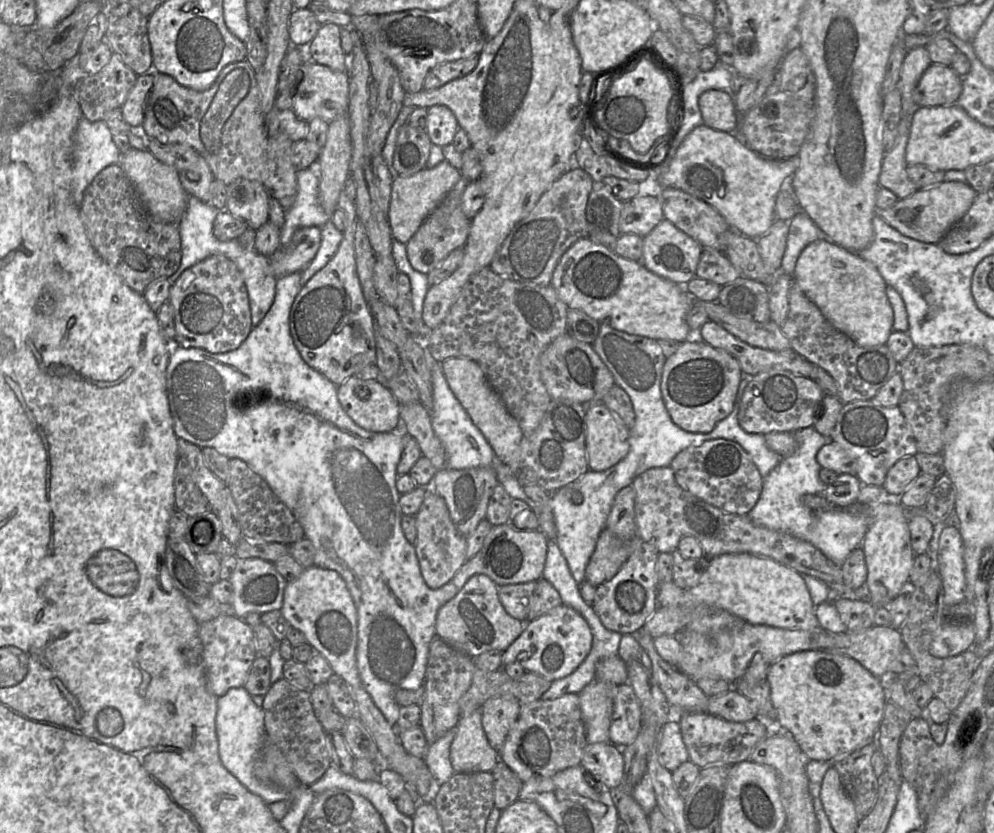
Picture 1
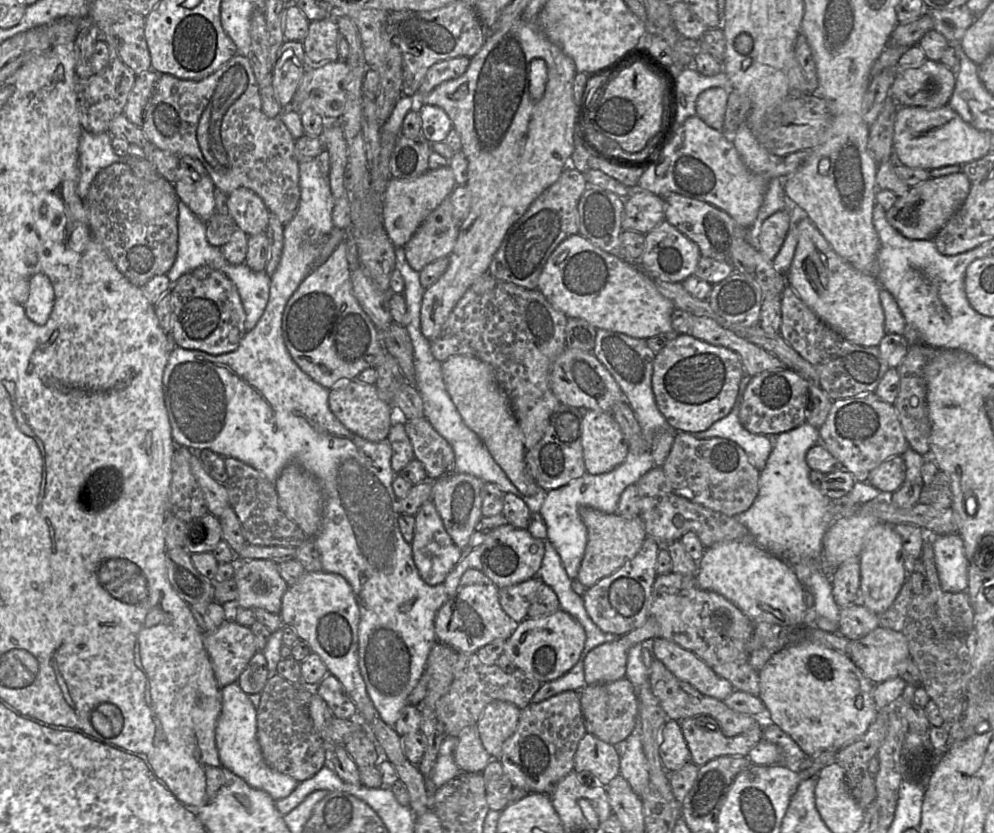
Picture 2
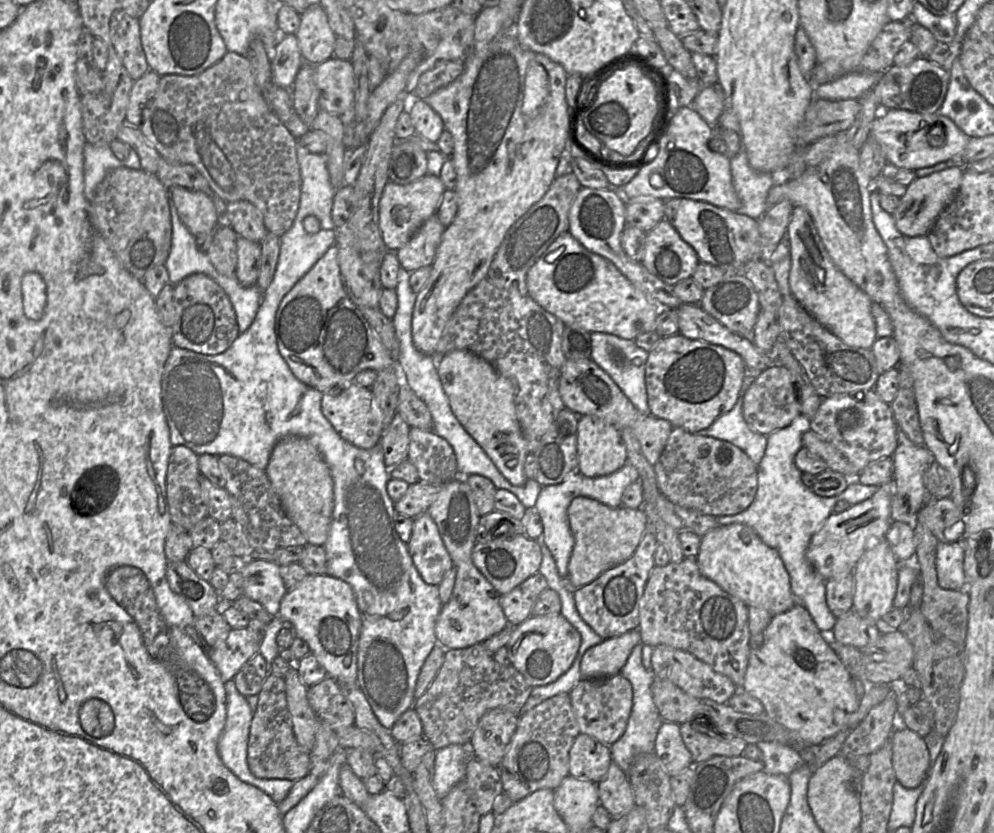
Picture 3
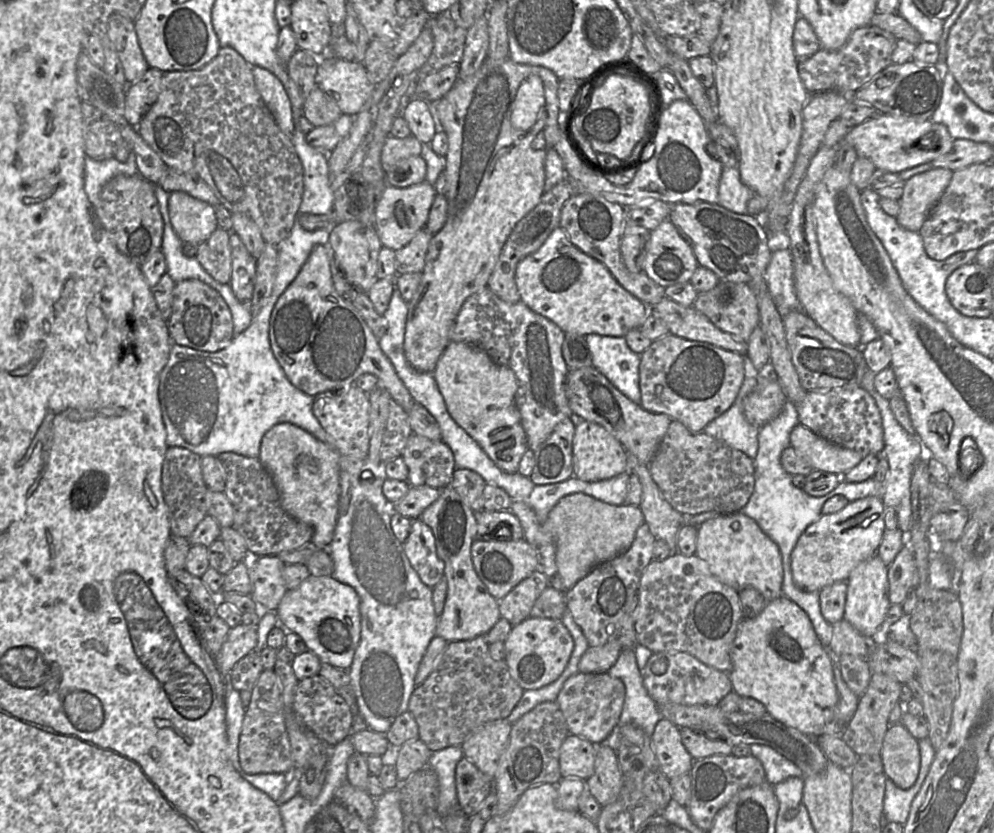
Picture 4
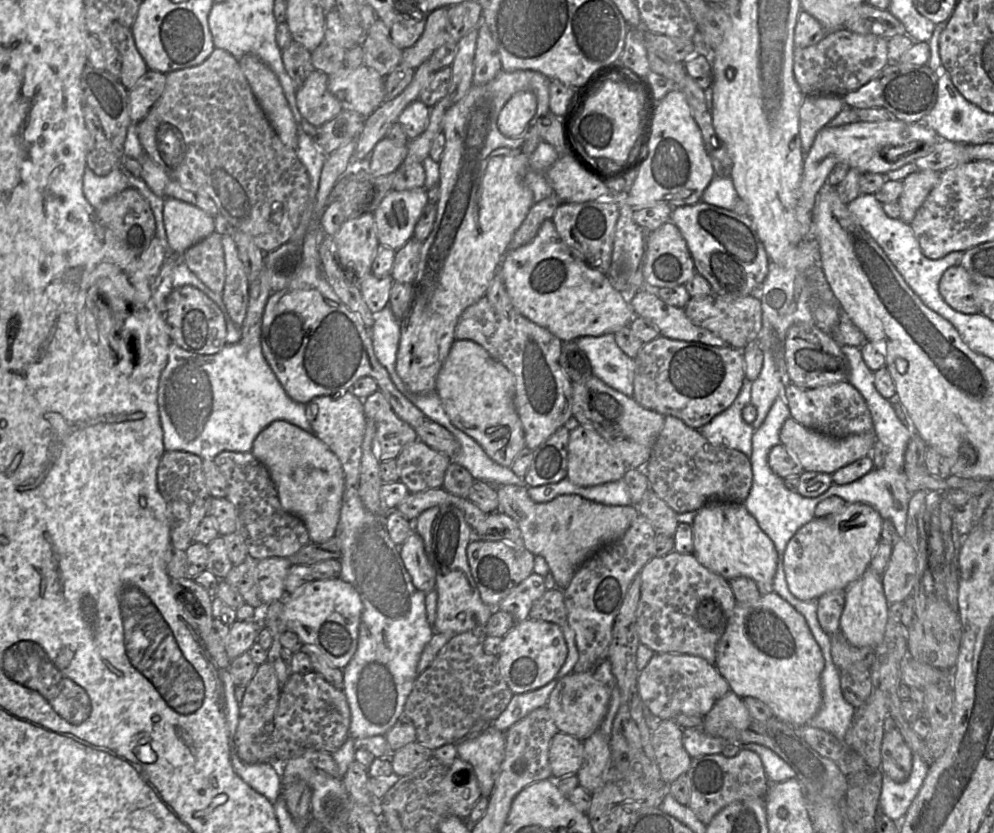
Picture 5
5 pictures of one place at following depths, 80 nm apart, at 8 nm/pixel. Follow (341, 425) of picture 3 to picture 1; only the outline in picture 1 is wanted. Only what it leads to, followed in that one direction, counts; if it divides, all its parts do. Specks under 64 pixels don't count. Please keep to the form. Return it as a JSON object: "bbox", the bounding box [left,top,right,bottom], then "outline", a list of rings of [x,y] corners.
{"bbox":[337,377,401,433],"outline":[[[349,377],[337,386],[337,397],[345,413],[359,427],[373,433],[396,429],[401,405],[380,381]]]}

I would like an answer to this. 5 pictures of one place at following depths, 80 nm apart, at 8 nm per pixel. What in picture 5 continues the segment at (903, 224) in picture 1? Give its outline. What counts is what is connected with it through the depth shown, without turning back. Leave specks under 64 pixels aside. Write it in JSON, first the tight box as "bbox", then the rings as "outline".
{"bbox":[898,170,940,225],"outline":[[[931,170],[917,171],[903,180],[903,191],[898,199],[901,221],[910,225],[931,190],[939,183],[940,174]]]}

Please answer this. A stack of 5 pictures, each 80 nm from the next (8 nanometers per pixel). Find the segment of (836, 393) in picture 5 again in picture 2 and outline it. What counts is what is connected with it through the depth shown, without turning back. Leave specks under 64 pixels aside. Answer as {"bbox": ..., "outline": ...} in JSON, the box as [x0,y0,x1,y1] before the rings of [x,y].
{"bbox":[818,392,910,482],"outline":[[[875,392],[833,400],[827,419],[818,431],[823,446],[843,464],[844,470],[848,471],[859,482],[867,482],[872,470],[891,457],[902,456],[910,447],[895,407],[893,404],[881,400]]]}

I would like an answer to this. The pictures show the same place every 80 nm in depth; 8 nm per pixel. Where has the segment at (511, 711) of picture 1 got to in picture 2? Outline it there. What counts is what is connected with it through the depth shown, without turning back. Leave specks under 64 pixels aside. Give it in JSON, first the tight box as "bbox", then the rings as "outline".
{"bbox":[476,700,521,759],"outline":[[[496,700],[488,704],[476,728],[483,747],[492,759],[498,759],[506,740],[517,728],[521,710],[513,703]]]}

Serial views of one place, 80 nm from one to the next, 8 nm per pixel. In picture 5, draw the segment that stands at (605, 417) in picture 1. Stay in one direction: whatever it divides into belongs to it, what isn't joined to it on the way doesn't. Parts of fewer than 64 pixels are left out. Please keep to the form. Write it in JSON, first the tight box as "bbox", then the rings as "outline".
{"bbox":[566,425,627,487],"outline":[[[579,425],[570,431],[566,477],[570,482],[581,487],[601,485],[622,479],[627,469],[619,451],[595,430]]]}

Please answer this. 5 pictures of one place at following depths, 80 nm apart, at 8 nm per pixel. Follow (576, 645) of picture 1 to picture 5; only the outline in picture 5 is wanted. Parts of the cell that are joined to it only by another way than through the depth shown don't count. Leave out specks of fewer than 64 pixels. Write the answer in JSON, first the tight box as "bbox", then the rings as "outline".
{"bbox":[497,618,567,694],"outline":[[[527,618],[523,622],[516,622],[503,637],[497,658],[501,676],[506,684],[514,694],[520,694],[549,683],[565,663],[567,655],[567,644],[559,625]]]}

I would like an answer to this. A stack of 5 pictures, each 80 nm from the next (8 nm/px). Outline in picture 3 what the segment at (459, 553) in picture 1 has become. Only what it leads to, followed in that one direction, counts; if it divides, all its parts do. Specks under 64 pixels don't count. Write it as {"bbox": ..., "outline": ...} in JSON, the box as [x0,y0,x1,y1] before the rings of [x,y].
{"bbox":[409,512,453,585],"outline":[[[424,512],[414,518],[409,554],[425,583],[439,585],[444,575],[453,568],[453,561],[432,517]]]}

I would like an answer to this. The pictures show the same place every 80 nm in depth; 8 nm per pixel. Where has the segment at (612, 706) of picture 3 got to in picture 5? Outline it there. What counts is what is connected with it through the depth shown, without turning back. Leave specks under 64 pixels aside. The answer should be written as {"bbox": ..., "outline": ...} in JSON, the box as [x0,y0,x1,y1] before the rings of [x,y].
{"bbox":[546,671,612,741],"outline":[[[592,671],[573,672],[557,682],[546,707],[559,732],[583,741],[598,730],[607,713],[611,694],[612,687],[596,678]]]}

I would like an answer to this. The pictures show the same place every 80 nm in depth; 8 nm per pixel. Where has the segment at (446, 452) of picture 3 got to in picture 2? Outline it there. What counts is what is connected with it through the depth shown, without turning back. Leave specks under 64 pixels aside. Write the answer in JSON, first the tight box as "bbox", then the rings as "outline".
{"bbox":[405,417,456,481],"outline":[[[425,417],[407,420],[405,430],[413,447],[414,458],[423,464],[427,479],[435,481],[456,473],[451,445]]]}

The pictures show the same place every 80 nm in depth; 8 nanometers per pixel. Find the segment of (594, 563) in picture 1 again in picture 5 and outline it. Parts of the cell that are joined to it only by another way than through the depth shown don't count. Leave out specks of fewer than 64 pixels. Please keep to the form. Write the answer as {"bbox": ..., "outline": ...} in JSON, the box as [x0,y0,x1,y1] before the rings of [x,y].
{"bbox":[496,486,639,590],"outline":[[[496,486],[497,512],[510,516],[518,524],[524,547],[547,561],[559,589],[564,590],[578,568],[597,551],[620,538],[639,515],[637,506],[609,506],[576,494],[559,495],[546,503],[534,502],[526,486]]]}

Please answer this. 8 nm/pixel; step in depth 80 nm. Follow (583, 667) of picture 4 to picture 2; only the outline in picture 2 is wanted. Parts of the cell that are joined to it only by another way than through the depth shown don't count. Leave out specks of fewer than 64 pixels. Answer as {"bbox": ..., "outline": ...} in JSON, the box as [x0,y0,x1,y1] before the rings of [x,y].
{"bbox":[584,617,659,684],"outline":[[[648,617],[642,626],[619,636],[614,641],[593,648],[584,659],[586,684],[603,684],[625,678],[629,650],[636,644],[650,642],[657,637],[659,637],[659,625],[655,618]]]}

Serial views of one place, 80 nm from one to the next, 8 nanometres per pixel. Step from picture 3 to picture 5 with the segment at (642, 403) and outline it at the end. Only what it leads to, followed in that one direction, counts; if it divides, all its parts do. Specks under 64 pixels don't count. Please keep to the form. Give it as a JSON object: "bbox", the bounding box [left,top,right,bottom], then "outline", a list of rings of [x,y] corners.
{"bbox":[575,334,635,397],"outline":[[[614,334],[583,336],[575,342],[587,355],[593,376],[627,397],[633,397],[635,361],[619,348]]]}

